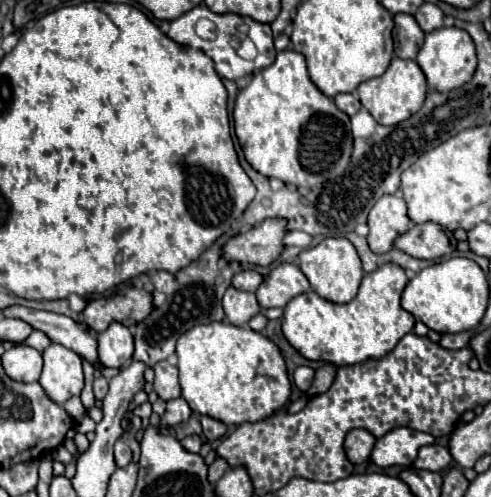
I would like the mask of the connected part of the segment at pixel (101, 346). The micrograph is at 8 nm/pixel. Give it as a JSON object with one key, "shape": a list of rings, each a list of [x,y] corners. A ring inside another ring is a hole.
{"shape":[[[112,323],[98,335],[98,355],[104,367],[122,367],[124,361],[132,359],[134,337],[122,323]]]}

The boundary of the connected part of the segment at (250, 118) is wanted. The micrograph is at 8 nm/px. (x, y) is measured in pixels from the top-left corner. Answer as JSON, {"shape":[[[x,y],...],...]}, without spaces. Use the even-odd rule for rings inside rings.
{"shape":[[[292,49],[280,51],[276,61],[270,67],[258,71],[252,77],[250,85],[238,93],[232,117],[234,117],[234,131],[236,131],[236,137],[244,151],[246,161],[250,163],[252,169],[262,173],[264,177],[276,177],[284,181],[286,185],[314,187],[316,183],[338,177],[340,173],[344,173],[344,169],[350,163],[352,135],[350,135],[348,115],[342,113],[334,105],[334,101],[326,97],[310,81],[304,55]]]}

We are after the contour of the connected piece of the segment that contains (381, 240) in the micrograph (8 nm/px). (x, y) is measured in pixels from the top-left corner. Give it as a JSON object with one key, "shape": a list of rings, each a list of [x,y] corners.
{"shape":[[[384,195],[368,215],[368,245],[374,253],[386,253],[394,247],[396,237],[404,235],[412,221],[406,213],[406,201],[400,195]]]}

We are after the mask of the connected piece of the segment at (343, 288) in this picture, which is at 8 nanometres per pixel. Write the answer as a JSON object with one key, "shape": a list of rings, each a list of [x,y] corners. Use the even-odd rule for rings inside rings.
{"shape":[[[328,237],[324,239],[320,245],[316,245],[314,249],[304,249],[298,255],[298,265],[302,269],[302,273],[308,277],[312,289],[332,301],[332,303],[348,303],[356,297],[360,281],[364,277],[364,269],[362,269],[362,261],[356,253],[356,247],[344,239],[344,237]]]}

